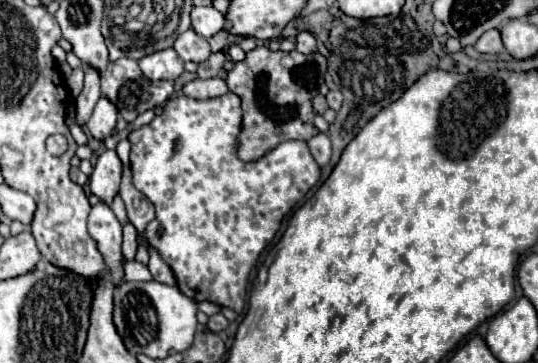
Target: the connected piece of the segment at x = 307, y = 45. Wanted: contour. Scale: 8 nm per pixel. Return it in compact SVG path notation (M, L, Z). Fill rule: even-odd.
M301 32L297 36L297 52L301 52L301 54L317 52L317 42L315 42L315 38L309 32Z

